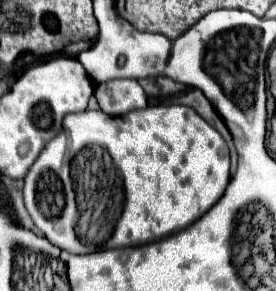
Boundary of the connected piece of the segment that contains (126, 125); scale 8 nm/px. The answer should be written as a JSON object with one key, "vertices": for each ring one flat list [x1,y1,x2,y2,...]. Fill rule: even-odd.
{"vertices":[[151,105,141,111,131,111,123,117,109,117,103,111,85,111,67,115,63,119,61,133,51,139,37,161,31,165,29,173,25,175,23,185,23,199,25,207,35,223,35,227,53,243,69,253,91,253,91,247,85,247,75,239,75,191,73,181,69,175,71,159,85,147,103,147,109,151,115,171,123,175,123,215,119,215,119,225,115,227,111,239,103,245,105,249,115,247,135,247,145,245,151,241,159,241,165,235,185,229,193,221,197,221,209,207,217,203,229,183,229,149,225,139,211,127,203,117,199,117,191,107,185,105]]}

